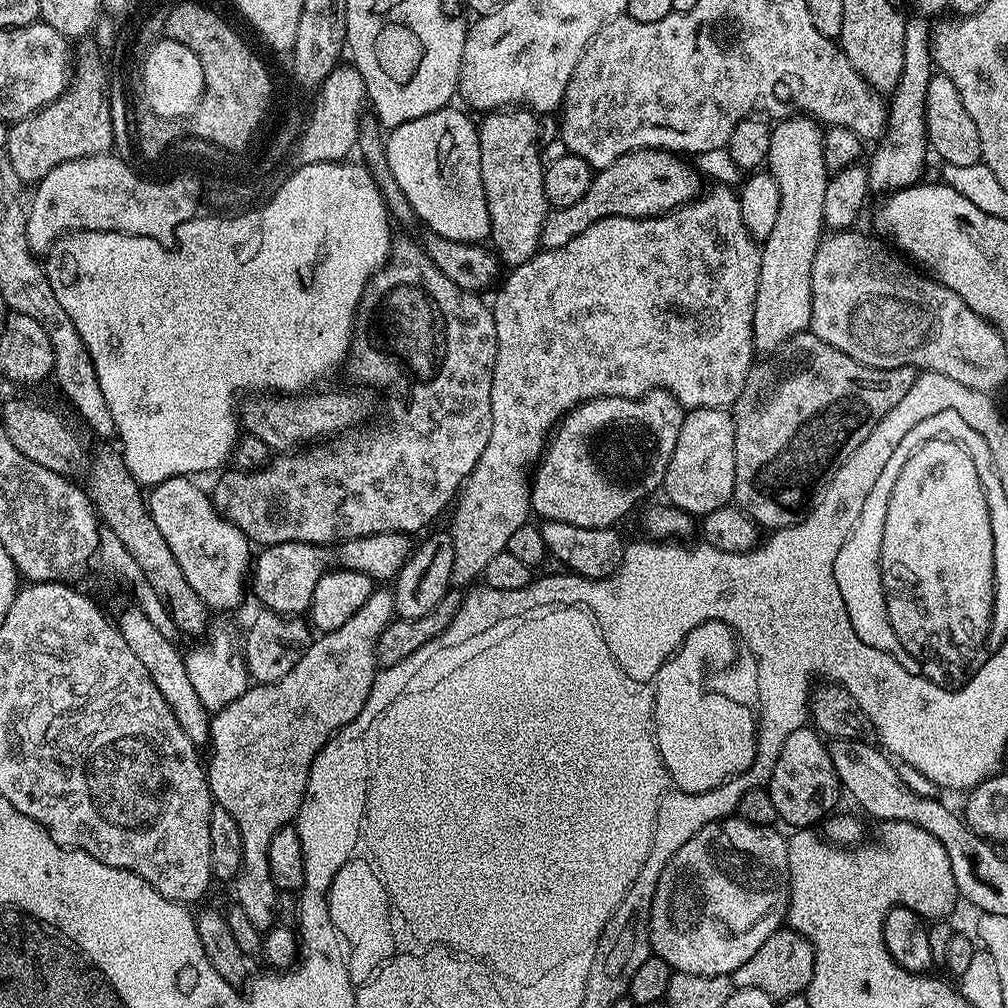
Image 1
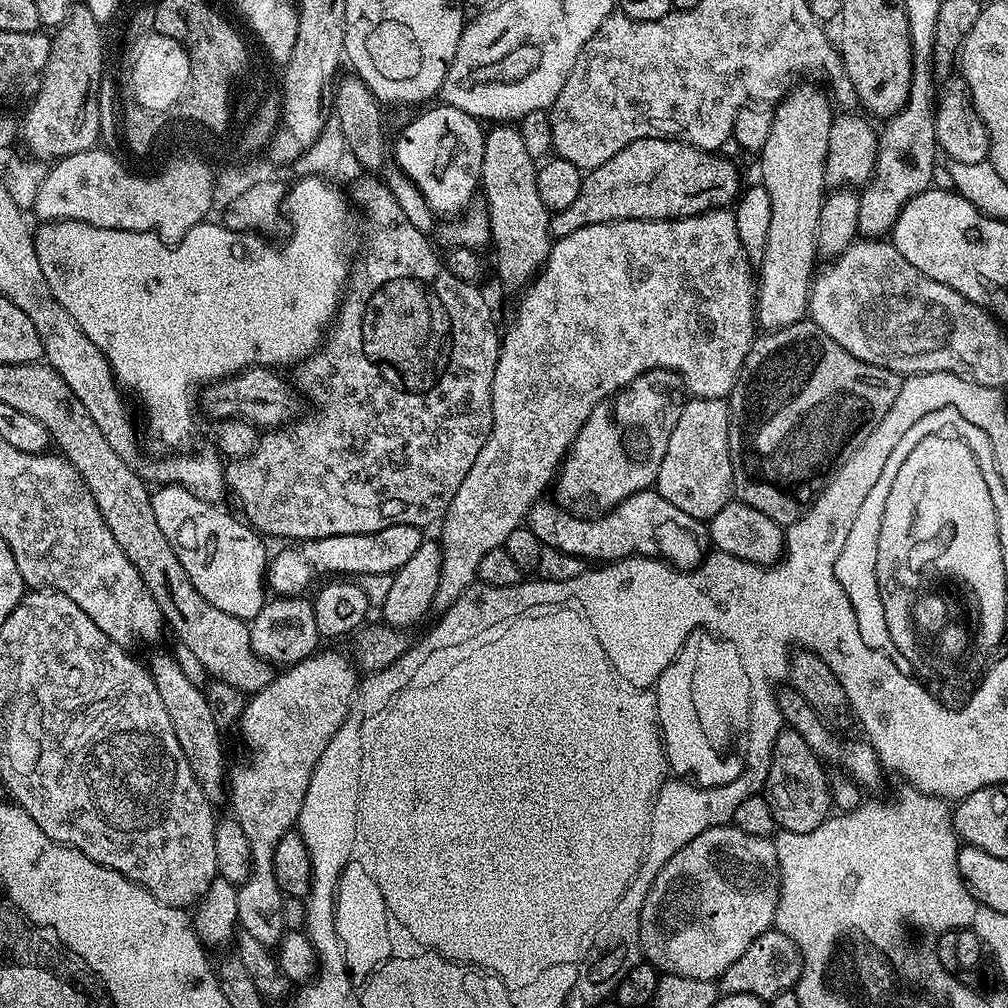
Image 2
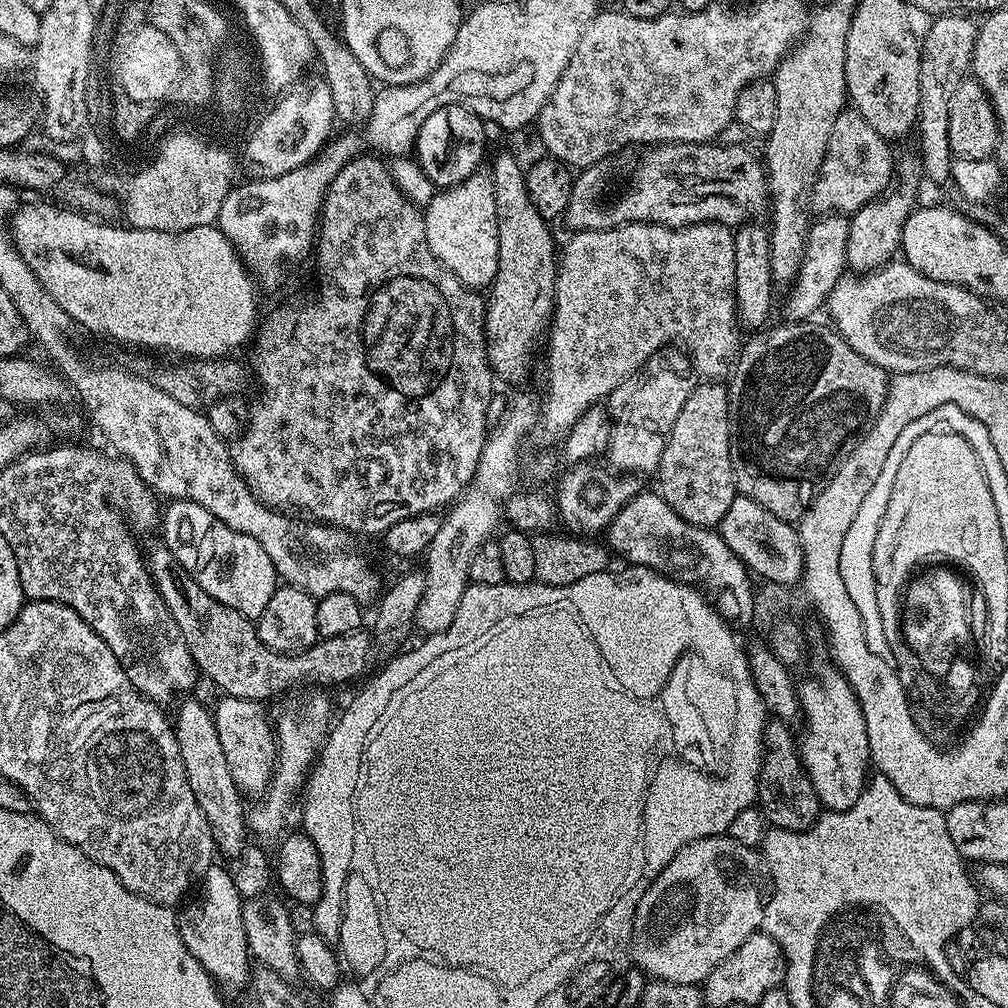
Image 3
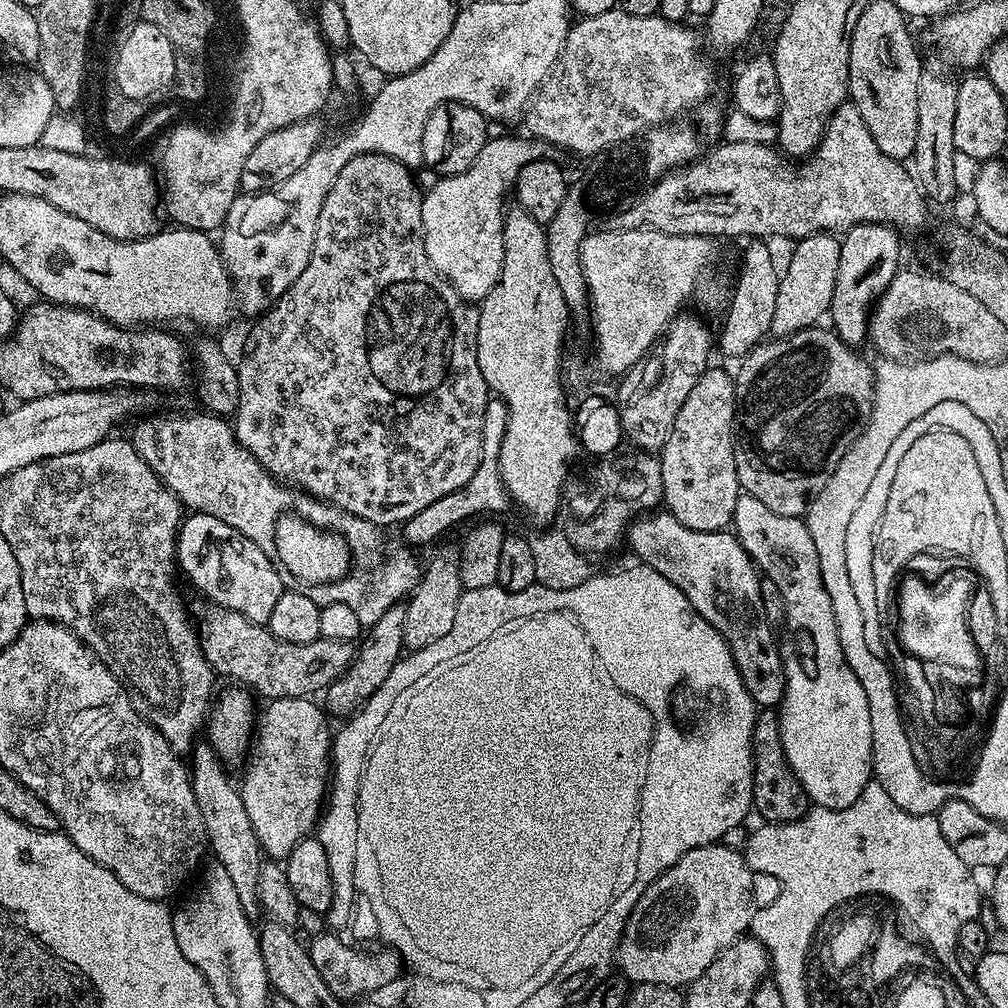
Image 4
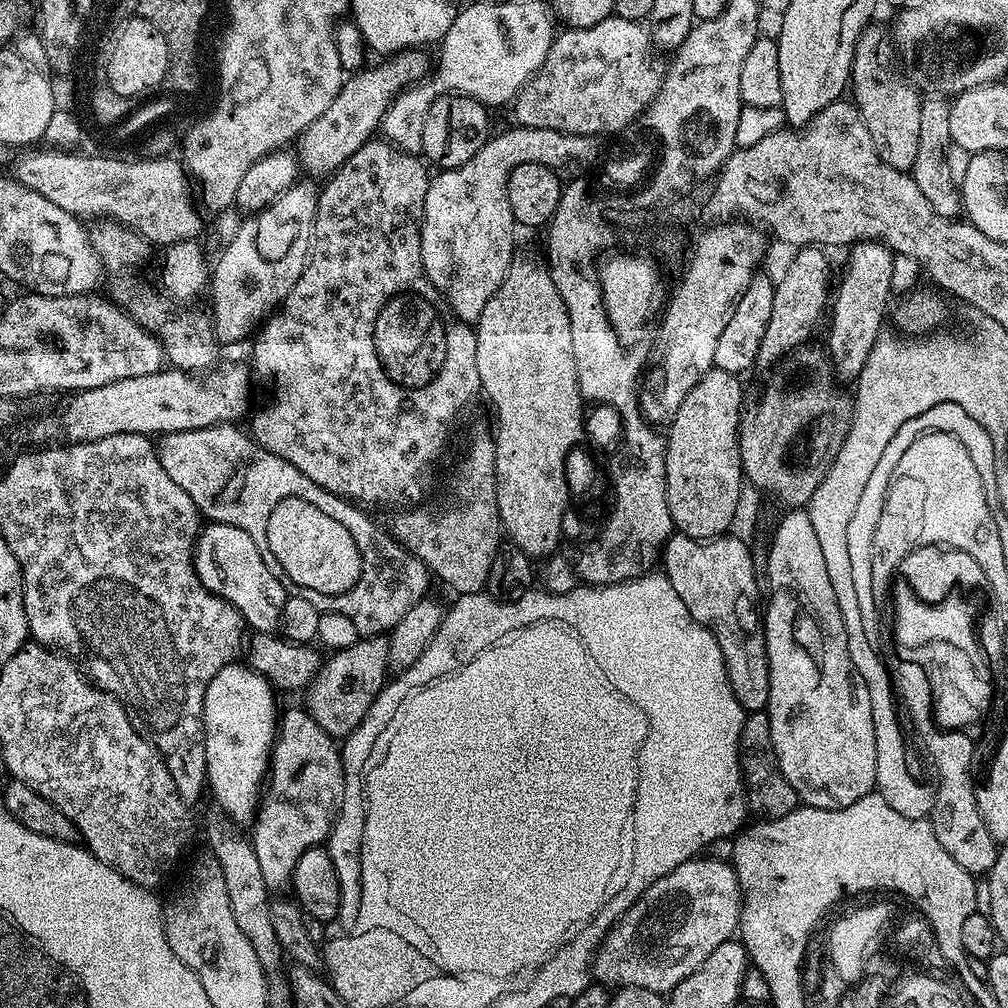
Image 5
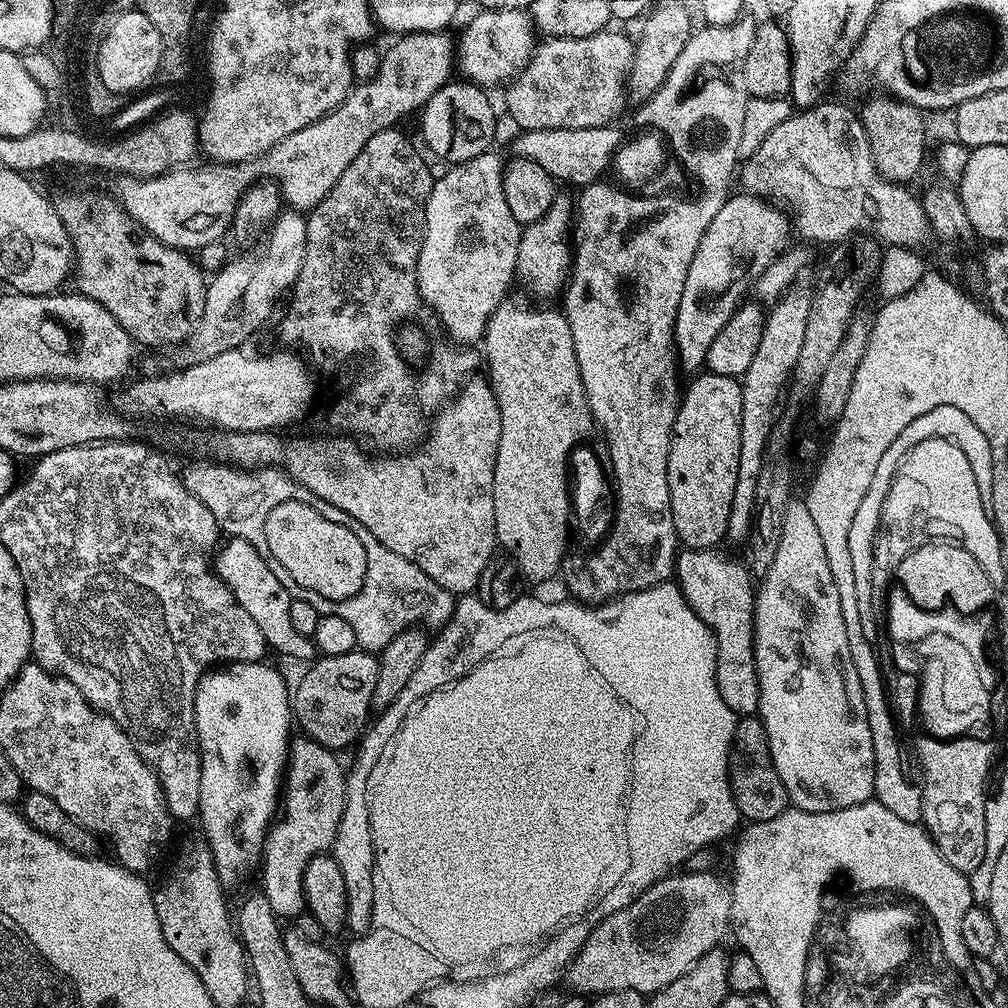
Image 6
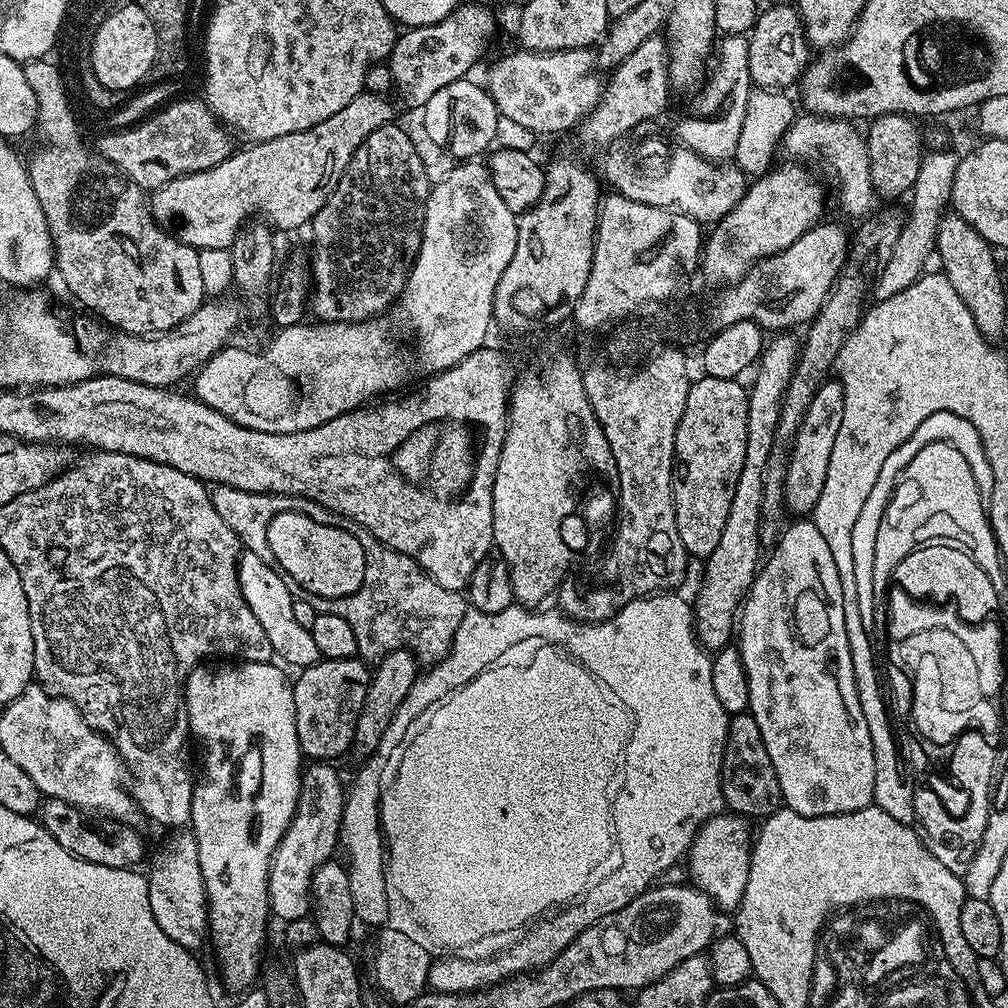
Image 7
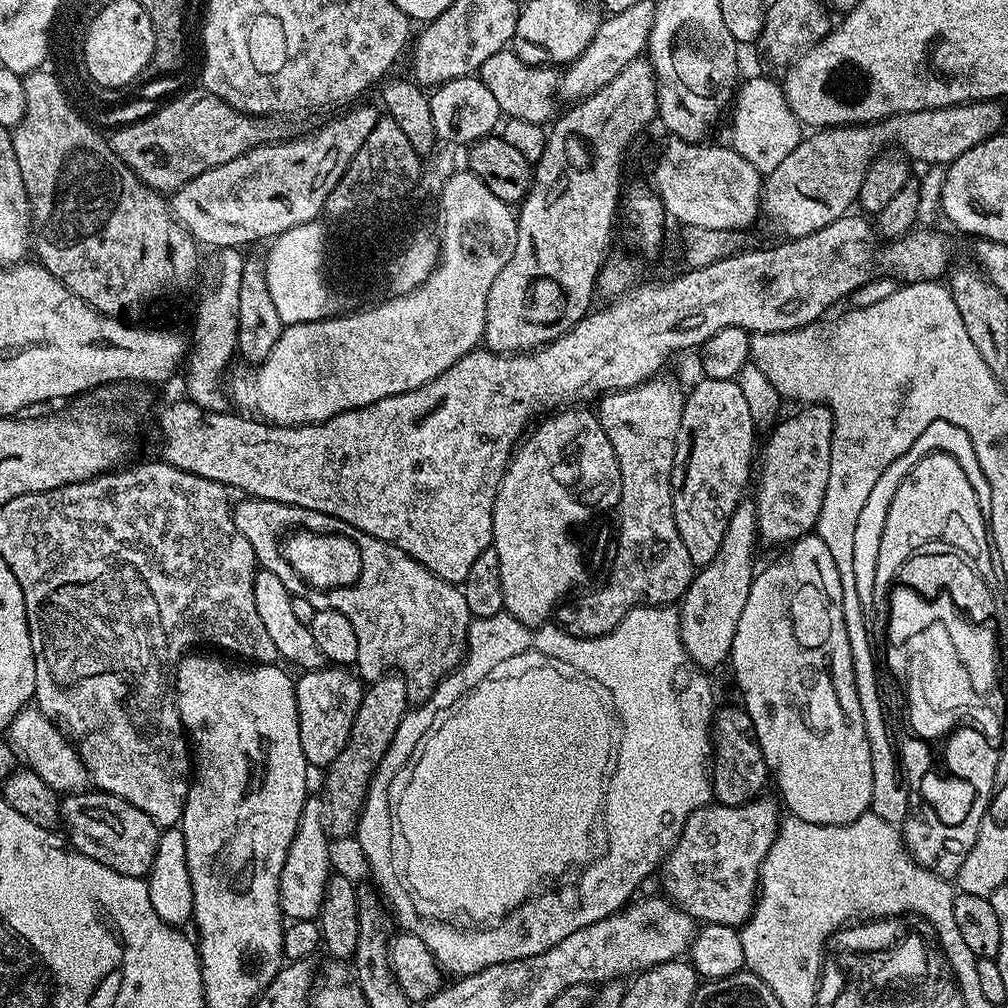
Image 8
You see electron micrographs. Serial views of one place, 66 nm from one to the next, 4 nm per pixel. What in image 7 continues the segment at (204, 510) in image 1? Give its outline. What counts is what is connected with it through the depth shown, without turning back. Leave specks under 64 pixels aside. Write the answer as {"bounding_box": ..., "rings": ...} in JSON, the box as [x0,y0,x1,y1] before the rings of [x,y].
{"bounding_box":[236,551,322,670],"rings":[[[249,551],[241,555],[240,563],[236,565],[236,573],[242,590],[242,598],[246,598],[246,606],[254,610],[254,618],[258,618],[266,638],[270,638],[273,653],[277,657],[281,656],[279,659],[285,665],[293,664],[296,670],[309,668],[310,665],[319,662],[322,657],[318,645],[314,643],[312,630],[306,626],[298,626],[297,620],[294,619],[292,605],[294,598],[290,590],[286,590],[286,582],[282,582],[282,578],[278,578],[278,574],[274,574],[274,570],[270,570],[270,566],[266,566],[266,562],[258,558],[258,554]]]}

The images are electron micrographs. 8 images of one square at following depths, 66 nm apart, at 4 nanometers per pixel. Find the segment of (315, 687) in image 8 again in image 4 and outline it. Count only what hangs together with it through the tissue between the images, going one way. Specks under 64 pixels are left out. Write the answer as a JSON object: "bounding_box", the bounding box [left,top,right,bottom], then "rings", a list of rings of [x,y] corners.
{"bounding_box":[327,606,404,718],"rings":[[[397,606],[386,610],[386,614],[382,614],[380,621],[367,629],[366,635],[359,641],[356,656],[350,662],[350,666],[328,687],[327,711],[332,716],[334,714],[341,718],[353,715],[371,698],[374,690],[378,690],[378,686],[386,682],[390,670],[394,670],[404,651],[404,609]]]}

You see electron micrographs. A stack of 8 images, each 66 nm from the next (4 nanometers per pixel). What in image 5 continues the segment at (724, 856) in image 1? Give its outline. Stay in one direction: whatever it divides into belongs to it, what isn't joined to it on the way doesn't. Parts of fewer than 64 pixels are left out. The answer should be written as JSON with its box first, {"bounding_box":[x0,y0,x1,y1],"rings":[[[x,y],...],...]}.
{"bounding_box":[591,854,742,994],"rings":[[[708,854],[701,855],[699,858],[693,858],[682,862],[672,871],[667,872],[664,877],[658,878],[648,889],[627,910],[620,916],[619,920],[609,928],[608,932],[603,936],[603,940],[599,944],[599,948],[595,951],[591,961],[591,975],[595,977],[599,983],[605,986],[643,986],[646,990],[654,990],[661,994],[667,994],[672,991],[674,986],[678,986],[678,982],[682,982],[682,978],[690,978],[690,974],[694,974],[694,970],[698,970],[698,966],[702,966],[702,962],[706,962],[706,958],[710,958],[710,954],[718,946],[722,946],[722,942],[733,939],[737,935],[740,926],[740,905],[742,903],[742,893],[740,883],[736,877],[736,871],[732,869],[731,863],[727,859],[711,860]]]}

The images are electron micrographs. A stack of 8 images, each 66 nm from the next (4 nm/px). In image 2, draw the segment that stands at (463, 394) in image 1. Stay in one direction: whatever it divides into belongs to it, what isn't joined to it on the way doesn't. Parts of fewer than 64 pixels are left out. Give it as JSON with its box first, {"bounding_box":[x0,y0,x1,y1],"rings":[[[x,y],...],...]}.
{"bounding_box":[224,174,502,542],"rings":[[[360,174],[352,184],[350,196],[357,205],[360,203],[364,207],[364,216],[368,219],[368,241],[365,244],[363,241],[362,251],[352,265],[350,283],[331,325],[330,335],[311,356],[301,360],[294,368],[295,391],[312,400],[316,409],[309,416],[301,415],[283,430],[265,431],[258,446],[249,456],[231,461],[224,469],[227,491],[234,499],[240,500],[239,511],[243,519],[265,537],[281,536],[284,542],[374,532],[382,530],[383,527],[394,526],[395,523],[409,523],[410,526],[424,530],[428,528],[427,524],[435,525],[443,521],[450,502],[454,502],[454,494],[458,494],[458,486],[462,486],[466,474],[470,474],[470,466],[474,466],[474,458],[478,458],[482,446],[486,446],[486,438],[492,429],[492,383],[494,370],[498,366],[502,336],[498,328],[496,332],[496,320],[492,317],[492,308],[488,305],[487,298],[476,289],[475,283],[456,277],[447,268],[441,253],[436,253],[428,241],[429,237],[406,218],[402,206],[398,206],[397,198],[379,175]]]}

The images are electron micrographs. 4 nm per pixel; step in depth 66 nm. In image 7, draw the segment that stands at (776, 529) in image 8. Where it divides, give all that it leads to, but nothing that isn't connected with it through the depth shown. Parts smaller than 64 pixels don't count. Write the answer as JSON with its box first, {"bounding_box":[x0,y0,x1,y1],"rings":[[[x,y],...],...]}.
{"bounding_box":[785,379,844,514],"rings":[[[825,379],[806,410],[788,453],[785,505],[789,513],[811,514],[815,510],[818,494],[822,494],[822,486],[826,484],[826,470],[830,470],[830,450],[834,450],[834,438],[838,438],[838,426],[842,426],[843,409],[844,388],[840,385],[839,379]]]}

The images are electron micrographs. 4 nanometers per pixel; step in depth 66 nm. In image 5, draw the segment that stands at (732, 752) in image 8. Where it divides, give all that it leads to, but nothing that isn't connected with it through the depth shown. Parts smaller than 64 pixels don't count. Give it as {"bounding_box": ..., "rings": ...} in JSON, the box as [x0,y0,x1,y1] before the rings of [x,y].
{"bounding_box":[740,711,798,820],"rings":[[[767,711],[745,715],[740,731],[740,774],[744,777],[744,794],[748,798],[748,810],[760,820],[773,820],[790,814],[798,806],[796,791],[782,774],[776,761],[770,738],[770,718]]]}

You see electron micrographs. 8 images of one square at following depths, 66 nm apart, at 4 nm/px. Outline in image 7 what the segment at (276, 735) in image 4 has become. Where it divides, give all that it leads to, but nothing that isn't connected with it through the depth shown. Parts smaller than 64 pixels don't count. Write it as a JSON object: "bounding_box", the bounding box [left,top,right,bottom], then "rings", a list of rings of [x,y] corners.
{"bounding_box":[268,762,346,922],"rings":[[[314,762],[301,773],[298,804],[286,834],[276,847],[268,875],[268,910],[280,922],[307,917],[312,911],[314,870],[334,855],[339,845],[341,816],[344,813],[346,788],[328,762]]]}

